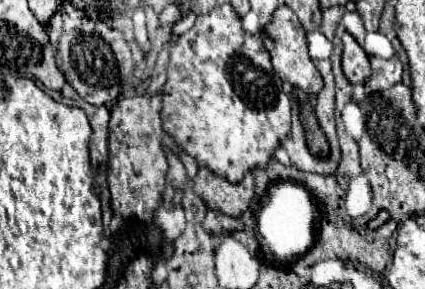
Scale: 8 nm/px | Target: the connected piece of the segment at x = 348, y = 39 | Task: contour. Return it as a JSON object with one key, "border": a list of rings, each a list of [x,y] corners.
{"border":[[[342,36],[344,52],[342,52],[342,70],[350,84],[364,84],[370,78],[370,60],[368,54],[360,48],[360,44],[350,36]]]}

